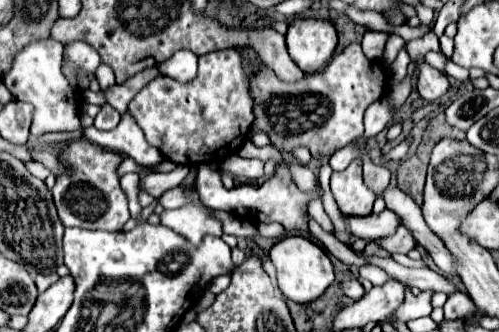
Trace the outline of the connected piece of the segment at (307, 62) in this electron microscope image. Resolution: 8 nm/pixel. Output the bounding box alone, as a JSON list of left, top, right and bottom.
[286,19,338,75]

